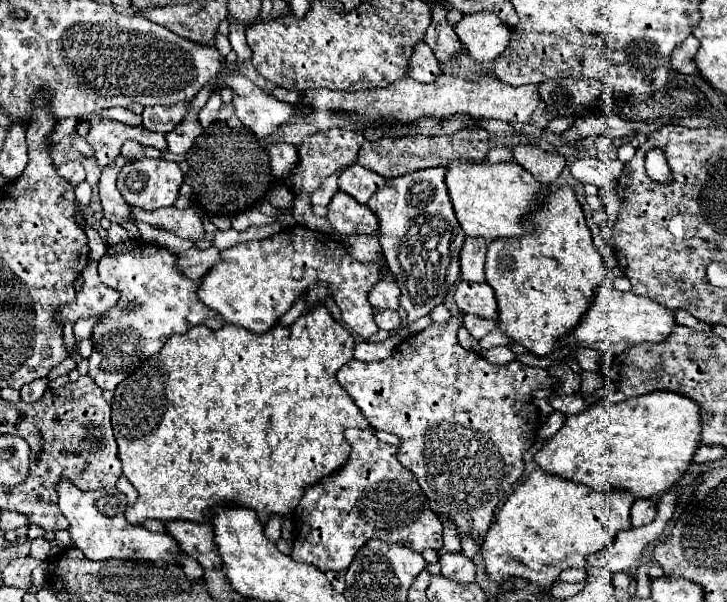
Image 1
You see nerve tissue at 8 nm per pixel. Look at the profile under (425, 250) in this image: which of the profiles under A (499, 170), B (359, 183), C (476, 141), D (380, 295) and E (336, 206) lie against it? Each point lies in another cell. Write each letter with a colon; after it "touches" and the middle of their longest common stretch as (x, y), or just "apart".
A: touches (451, 203)
B: touches (375, 191)
C: touches (416, 170)
D: touches (395, 282)
E: touches (375, 214)

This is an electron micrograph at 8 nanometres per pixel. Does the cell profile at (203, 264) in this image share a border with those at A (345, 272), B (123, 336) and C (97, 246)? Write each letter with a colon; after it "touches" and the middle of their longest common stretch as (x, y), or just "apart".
A: touches (213, 266)
B: touches (182, 273)
C: apart

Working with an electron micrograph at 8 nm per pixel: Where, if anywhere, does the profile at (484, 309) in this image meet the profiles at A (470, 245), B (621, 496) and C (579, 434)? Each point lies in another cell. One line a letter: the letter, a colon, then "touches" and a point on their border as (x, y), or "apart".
A: touches (472, 281)
B: apart
C: apart

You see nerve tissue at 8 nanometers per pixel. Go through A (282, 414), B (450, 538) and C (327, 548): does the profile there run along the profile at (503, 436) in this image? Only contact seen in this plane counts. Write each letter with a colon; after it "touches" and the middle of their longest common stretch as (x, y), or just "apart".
A: touches (349, 393)
B: touches (455, 523)
C: touches (417, 482)

